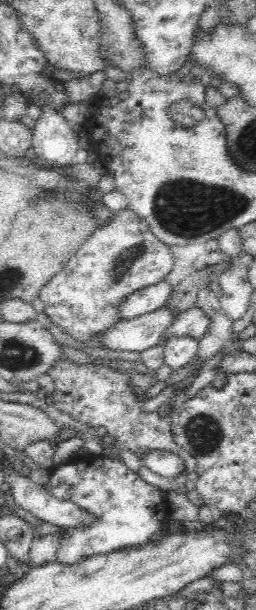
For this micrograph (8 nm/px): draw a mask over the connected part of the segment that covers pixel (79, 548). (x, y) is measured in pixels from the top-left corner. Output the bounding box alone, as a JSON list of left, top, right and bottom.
[45,458,169,565]

